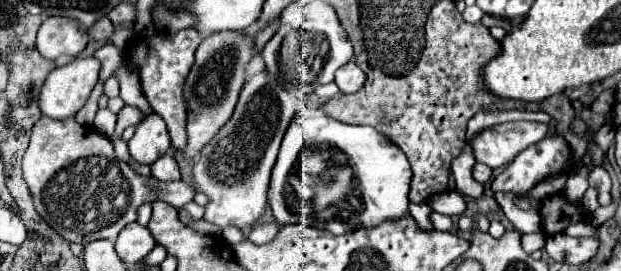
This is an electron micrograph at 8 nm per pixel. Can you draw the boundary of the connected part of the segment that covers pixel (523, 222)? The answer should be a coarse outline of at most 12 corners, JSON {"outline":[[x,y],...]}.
{"outline":[[496,193],[506,217],[520,233],[542,233],[540,215],[520,211],[516,195]]}

